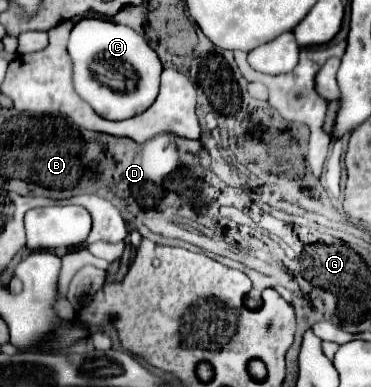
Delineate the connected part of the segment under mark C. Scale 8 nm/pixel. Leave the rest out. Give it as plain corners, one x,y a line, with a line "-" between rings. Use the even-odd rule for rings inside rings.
98,18
80,20
70,32
68,54
72,56
72,62
74,62
76,92
106,120
126,120
144,112
150,104
154,104
158,96
162,64
158,60
158,54
148,46
148,42
132,28
98,20
-
112,68
122,68
122,76
118,76
118,70
112,70
-
114,74
116,74
116,80
122,80
122,88
120,84
118,88
104,86
110,82
114,84

